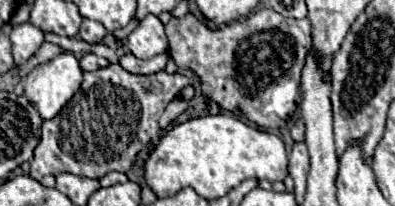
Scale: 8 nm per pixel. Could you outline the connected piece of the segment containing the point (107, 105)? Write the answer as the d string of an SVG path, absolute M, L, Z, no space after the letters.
M110 63L104 69L96 69L92 73L84 73L82 87L78 95L74 95L66 107L50 121L42 123L42 135L40 143L34 149L34 161L30 163L32 171L40 175L60 175L60 173L74 173L90 179L100 179L110 171L128 171L136 155L146 149L158 135L158 119L164 113L166 105L174 99L180 97L182 89L190 85L192 79L182 75L182 73L152 73L152 75L134 75L122 69L118 63Z

